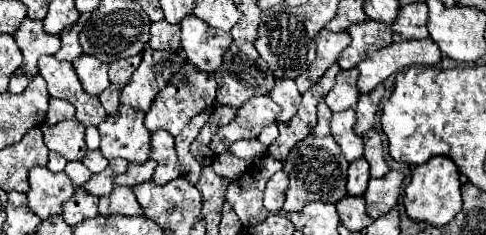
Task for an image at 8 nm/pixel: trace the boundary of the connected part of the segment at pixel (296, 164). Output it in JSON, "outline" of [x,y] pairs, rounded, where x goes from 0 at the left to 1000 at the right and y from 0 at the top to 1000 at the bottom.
{"outline":[[[656,434],[656,528],[644,545],[644,562],[611,604],[599,630],[595,672],[582,681],[582,732],[595,749],[595,800],[591,800],[591,843],[582,868],[586,902],[615,902],[628,868],[660,851],[660,860],[698,860],[702,843],[710,843],[714,809],[710,809],[710,774],[714,774],[714,681],[706,672],[698,613],[685,596],[681,562],[677,562],[677,502],[681,502],[681,468],[677,451],[669,451],[669,434]]]}

